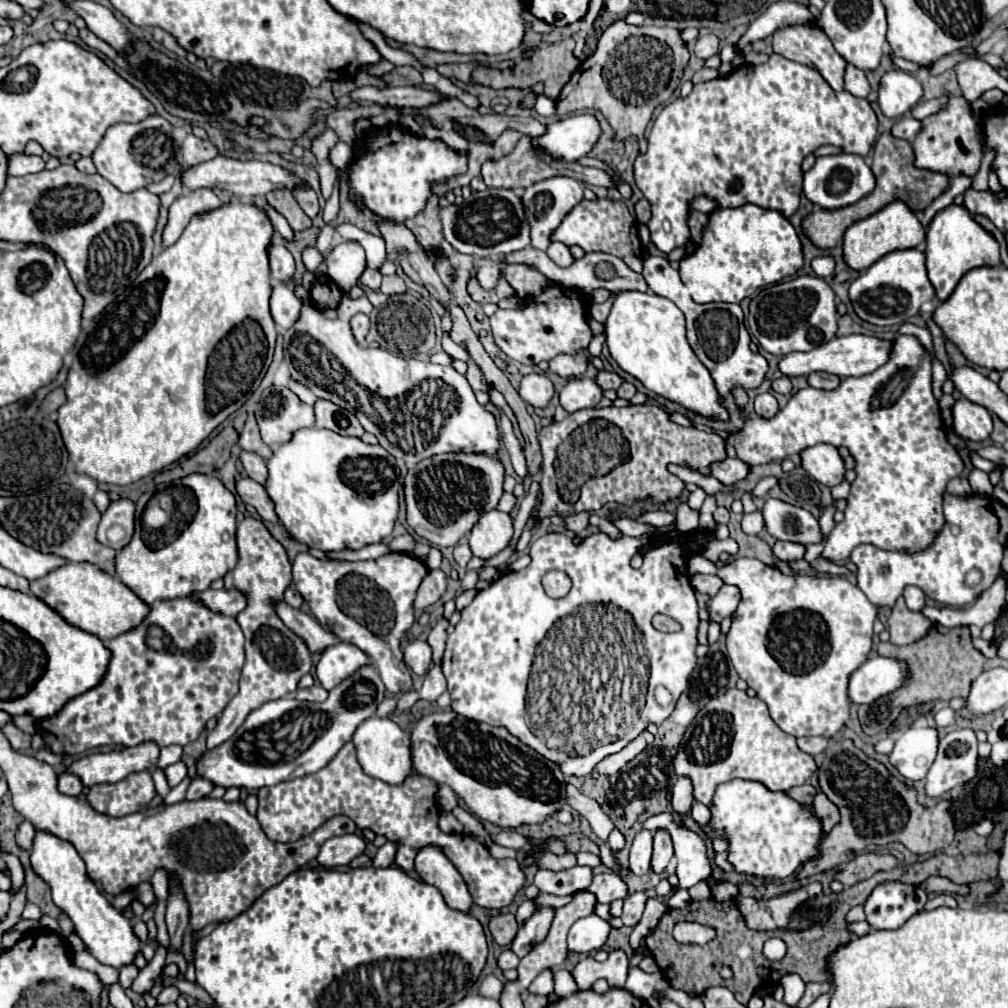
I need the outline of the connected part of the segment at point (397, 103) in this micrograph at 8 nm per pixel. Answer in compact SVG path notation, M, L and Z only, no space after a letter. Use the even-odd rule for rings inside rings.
M360 87L350 93L354 101L370 101L370 103L380 103L380 105L392 105L392 107L426 107L432 103L440 101L438 93L422 91L418 87L386 87L386 89L376 89L376 87Z

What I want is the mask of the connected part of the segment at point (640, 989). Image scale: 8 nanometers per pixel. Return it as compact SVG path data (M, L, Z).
M638 967L630 969L628 981L626 981L626 989L632 995L636 995L638 999L650 999L654 995L654 991L664 991L668 987L670 987L670 983L668 983L668 979L664 977L662 971L644 973Z

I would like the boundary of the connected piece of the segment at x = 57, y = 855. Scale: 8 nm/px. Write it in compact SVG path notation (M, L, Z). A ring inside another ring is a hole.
M36 831L30 863L34 871L50 885L54 903L72 919L76 935L84 941L86 951L92 957L96 957L102 965L110 965L116 969L134 963L134 957L140 951L142 943L136 937L130 919L126 919L118 909L114 909L112 903L104 897L104 893L94 885L94 881L90 881L90 877L86 875L86 865L78 857L74 845L50 833Z

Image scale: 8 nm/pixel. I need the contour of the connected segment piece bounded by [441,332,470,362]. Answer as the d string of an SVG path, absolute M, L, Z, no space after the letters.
M443 332L442 336L442 347L444 351L454 359L462 359L462 361L467 362L470 355L469 353L460 345L455 344L447 333Z

